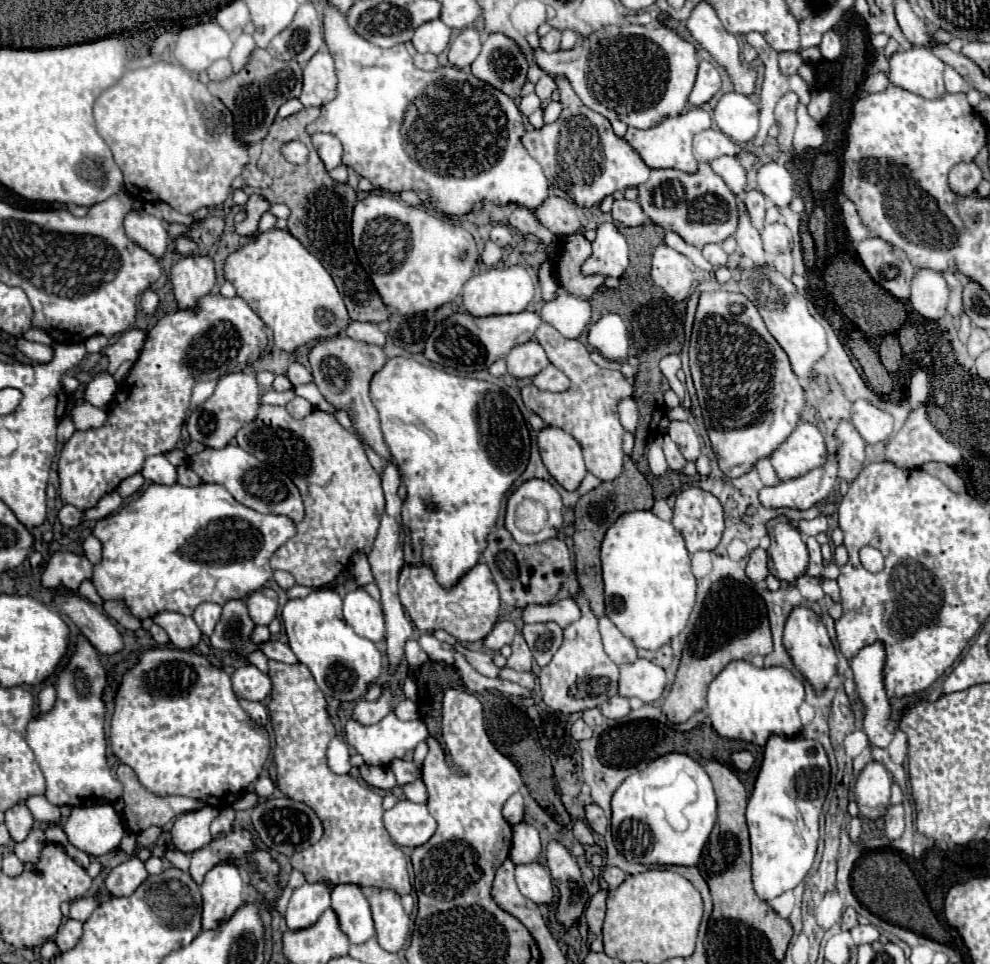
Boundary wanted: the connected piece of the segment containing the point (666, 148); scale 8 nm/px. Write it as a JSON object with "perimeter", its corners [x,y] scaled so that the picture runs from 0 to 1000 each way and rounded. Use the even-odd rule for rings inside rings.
{"perimeter":[[[699,112],[693,118],[675,122],[669,129],[655,135],[634,133],[630,145],[640,154],[640,158],[644,158],[644,162],[653,168],[655,174],[681,174],[689,178],[701,178],[705,168],[701,166],[701,160],[699,160],[699,145],[705,137],[717,133],[717,129],[719,129],[717,118],[711,112]]]}

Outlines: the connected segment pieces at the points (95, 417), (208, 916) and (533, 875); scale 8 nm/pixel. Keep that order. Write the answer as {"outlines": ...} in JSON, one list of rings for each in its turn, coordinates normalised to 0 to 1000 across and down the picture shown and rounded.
{"outlines":[[[[89,417],[85,419],[75,419],[69,425],[71,436],[75,438],[77,446],[91,446],[91,444],[101,444],[107,438],[107,425],[97,423]]],[[[220,896],[210,907],[204,923],[204,965],[216,965],[226,954],[232,954],[234,948],[246,940],[244,923],[246,913],[242,900],[236,900],[234,896]]],[[[543,894],[523,896],[521,898],[521,915],[525,925],[535,932],[539,938],[554,938],[560,929],[558,909]]]]}

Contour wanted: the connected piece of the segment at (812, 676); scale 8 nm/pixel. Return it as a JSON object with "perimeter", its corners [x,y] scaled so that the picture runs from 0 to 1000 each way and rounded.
{"perimeter":[[[802,631],[798,641],[794,643],[792,651],[792,670],[798,678],[804,695],[820,710],[824,720],[830,720],[840,701],[844,699],[846,680],[842,676],[842,668],[834,656],[834,649],[828,645],[828,639],[822,637],[818,631]]]}

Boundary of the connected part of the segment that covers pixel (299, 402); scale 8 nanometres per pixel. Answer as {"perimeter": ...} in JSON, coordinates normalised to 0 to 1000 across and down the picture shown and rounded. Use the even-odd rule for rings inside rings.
{"perimeter":[[[299,411],[297,415],[293,415],[293,417],[289,419],[289,425],[293,427],[293,432],[295,432],[295,434],[303,436],[303,434],[307,434],[307,432],[311,432],[311,429],[315,427],[315,419],[313,419],[311,415],[307,415],[307,413]]]}

